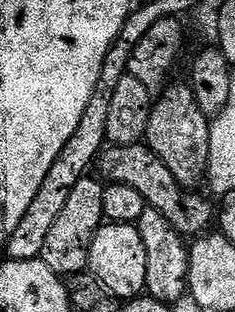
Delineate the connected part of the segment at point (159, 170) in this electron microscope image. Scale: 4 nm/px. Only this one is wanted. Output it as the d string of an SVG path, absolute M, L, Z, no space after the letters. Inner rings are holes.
M145 143L137 144L110 144L103 147L98 153L96 172L103 181L112 184L131 184L140 194L144 194L147 205L156 209L174 229L184 238L194 238L205 233L206 228L215 219L215 209L210 209L210 204L194 190L184 190L176 182L172 170L157 156Z

